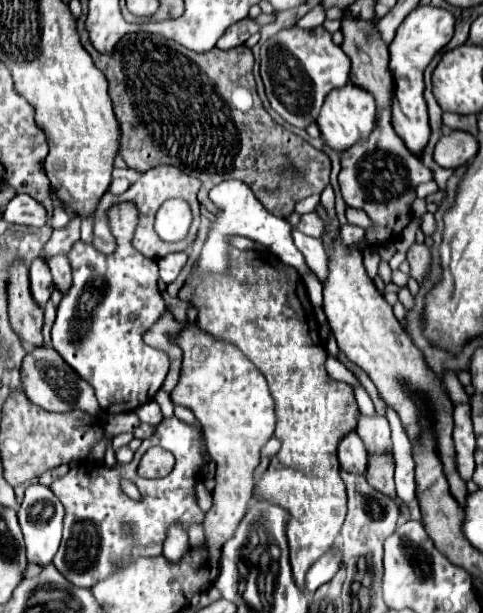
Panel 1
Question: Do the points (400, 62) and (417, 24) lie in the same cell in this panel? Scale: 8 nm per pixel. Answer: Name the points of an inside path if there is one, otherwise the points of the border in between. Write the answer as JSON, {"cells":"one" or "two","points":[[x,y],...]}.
{"cells":"one","points":[[403,40]]}

